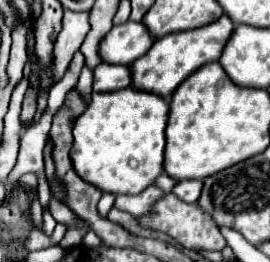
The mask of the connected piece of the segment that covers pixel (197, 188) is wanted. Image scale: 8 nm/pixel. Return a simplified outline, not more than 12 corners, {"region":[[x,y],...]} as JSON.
{"region":[[178,181],[174,195],[186,203],[196,203],[202,195],[202,181]]}

